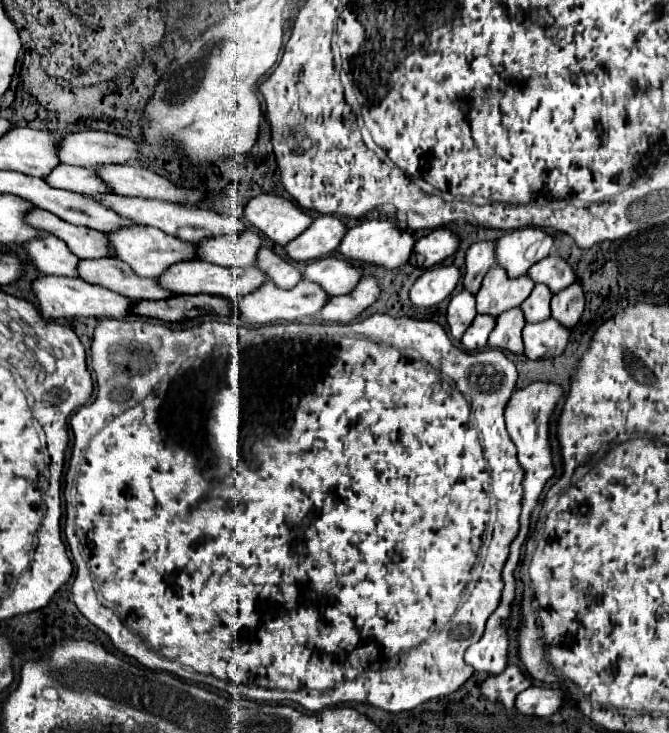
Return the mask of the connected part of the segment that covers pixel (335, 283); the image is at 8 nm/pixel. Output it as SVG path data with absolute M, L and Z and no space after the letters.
M320 258L304 268L304 278L320 284L330 296L352 292L358 280L366 276L366 268L356 266L344 258Z

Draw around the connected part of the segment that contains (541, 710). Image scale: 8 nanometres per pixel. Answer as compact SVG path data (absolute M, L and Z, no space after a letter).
M530 686L528 690L520 692L516 698L516 708L522 714L534 716L552 716L564 706L566 694L560 688L546 688L546 686Z

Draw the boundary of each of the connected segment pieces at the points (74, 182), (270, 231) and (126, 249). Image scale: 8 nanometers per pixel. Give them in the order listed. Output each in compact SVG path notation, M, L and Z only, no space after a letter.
M60 164L52 170L46 182L52 188L62 188L62 190L78 192L78 194L88 194L88 196L112 194L108 184L104 184L104 180L100 182L98 172L94 168L78 168L78 166Z
M260 194L252 198L244 208L244 218L268 240L282 246L300 236L314 220L292 200L274 194Z
M150 226L122 228L122 230L116 230L116 232L108 232L108 238L114 244L116 258L124 260L138 276L146 276L146 278L160 276L160 272L164 272L164 268L168 268L172 264L198 258L198 246L196 244L182 242L182 240L168 236L166 232L150 228Z

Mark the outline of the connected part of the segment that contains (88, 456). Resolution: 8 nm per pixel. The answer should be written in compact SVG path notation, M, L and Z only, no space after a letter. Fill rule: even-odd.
M374 314L374 316L370 316L370 318L366 318L366 320L362 320L362 322L352 322L352 324L332 324L332 326L324 326L324 324L294 324L294 322L290 322L290 324L272 324L272 326L260 326L260 328L246 328L246 326L240 326L240 324L228 324L228 322L210 322L210 328L214 328L214 332L216 332L216 330L218 330L218 342L216 342L216 346L218 346L218 350L212 350L212 344L210 344L210 350L208 350L208 346L204 346L204 348L206 348L206 350L204 350L204 352L206 352L206 356L196 356L196 358L194 358L194 356L192 356L192 358L190 358L190 354L184 354L184 352L186 352L186 350L188 350L188 348L182 348L182 350L172 350L172 348L170 348L170 344L172 344L172 342L166 342L166 344L164 344L164 342L160 342L160 344L162 344L162 346L160 346L160 348L162 348L162 352L152 352L152 342L154 342L154 334L156 334L156 332L162 332L162 324L152 324L152 322L146 322L146 320L116 320L116 318L104 318L104 320L102 320L102 322L100 322L100 324L98 324L98 326L96 326L96 330L94 330L94 340L92 340L92 368L94 368L94 372L96 372L96 380L98 380L98 394L96 394L96 398L94 398L94 402L92 402L92 404L86 404L86 406L82 406L82 408L80 408L80 410L78 410L78 412L76 412L76 414L74 414L74 416L72 416L72 420L70 420L70 424L72 424L72 431L73 431L73 434L74 434L74 443L73 443L73 446L72 446L72 451L71 451L71 456L70 456L70 463L69 463L69 466L68 466L68 472L66 472L66 475L65 475L65 484L64 484L64 491L63 491L63 495L64 495L64 498L65 498L65 503L66 503L66 512L65 512L65 515L66 515L66 523L65 523L65 528L64 528L64 535L65 535L65 538L66 538L66 543L67 543L67 545L68 545L68 546L69 546L69 547L70 547L70 548L69 548L69 550L70 550L70 553L71 553L71 556L72 556L72 559L73 559L73 560L72 560L72 561L73 561L73 563L74 563L74 564L76 564L76 572L74 572L74 582L72 582L72 596L74 596L74 604L76 604L76 608L78 608L78 610L80 610L80 612L82 612L82 614L84 614L84 616L86 616L86 618L88 618L88 620L90 620L90 622L92 622L92 624L96 624L96 626L98 626L98 628L100 628L100 630L102 630L102 632L106 632L106 634L108 634L108 638L110 638L110 642L112 642L112 644L114 644L114 648L116 648L116 650L120 650L120 652L122 652L122 654L126 654L126 656L130 656L130 658L134 658L134 660L138 660L138 662L140 662L140 664L142 664L142 666L146 666L146 668L152 668L152 670L162 670L162 672L170 672L170 674L176 674L176 676L178 676L178 677L179 677L179 678L182 678L182 679L184 679L184 680L186 680L186 681L189 681L189 682L191 682L191 681L192 681L192 682L193 682L193 683L197 683L197 684L206 684L206 686L209 686L209 687L212 687L212 688L216 688L216 686L214 686L214 680L210 680L210 676L214 676L214 678L216 678L216 680L222 680L222 682L230 682L230 684L236 684L236 680L234 680L234 678L232 678L232 668L234 668L234 670L236 670L236 666L238 666L238 670L242 670L242 672L244 672L244 674L242 674L242 678L244 678L244 676L246 676L246 682L242 682L242 684L244 684L244 686L256 686L256 688L236 688L236 690L234 690L234 692L236 692L236 696L244 696L244 698L248 698L248 700L256 700L256 702L278 702L278 704L282 704L282 702L298 702L298 704L300 704L300 706L304 706L304 708L306 708L306 710L310 710L310 712L318 712L318 710L324 710L324 708L334 708L334 706L338 706L338 704L344 704L344 702L366 702L366 704L370 704L370 706L374 706L374 708L382 708L382 710L386 710L386 712L394 712L394 714L396 714L396 712L406 712L406 710L414 710L414 708L416 708L416 706L418 706L418 704L422 704L422 702L428 702L428 700L432 700L432 698L438 698L438 696L446 696L446 694L452 694L452 692L456 692L456 690L458 690L458 688L460 688L460 686L462 686L462 684L464 684L464 682L466 682L466 680L468 680L468 678L470 678L470 676L472 676L472 672L474 672L474 668L472 668L472 666L468 666L468 664L466 664L466 662L464 662L464 652L466 652L466 648L468 648L468 646L470 646L470 644L474 644L474 642L478 642L478 640L480 640L480 638L482 638L482 634L484 634L484 626L486 626L486 620L488 620L488 616L490 616L490 614L492 614L492 612L494 612L494 610L496 610L496 606L498 606L498 604L500 604L500 596L502 596L502 588L504 588L504 582L502 582L502 568L504 568L504 564L506 564L506 560L508 560L508 552L510 552L510 544L512 544L512 540L514 540L514 538L516 538L516 532L518 532L518 530L520 530L520 500L522 500L522 498L524 498L524 490L522 490L522 480L524 480L524 468L520 468L520 462L518 462L518 460L516 460L516 446L514 446L514 444L512 444L512 440L510 440L510 436L508 436L508 432L506 432L506 426L504 426L504 408L506 408L506 404L508 404L508 400L510 400L510 396L512 396L512 392L514 392L514 388L516 388L516 380L518 380L518 372L516 372L516 366L514 366L514 364L512 364L512 362L510 362L510 360L508 360L508 358L506 358L506 354L504 354L504 352L500 352L500 350L482 350L482 352L466 352L466 350L460 350L460 348L456 348L456 346L454 346L454 344L452 344L452 342L450 342L450 338L448 338L448 334L446 334L446 330L444 330L444 328L442 328L442 326L440 326L440 324L438 324L438 322L434 322L434 320L416 320L416 318L396 318L396 316L390 316L390 314ZM86 432L96 432L96 434L94 434L94 436L90 436L90 440L86 440ZM216 432L218 432L218 434L226 434L226 438L212 438L212 434L216 434ZM220 472L228 472L228 474L226 474L226 476L224 476L224 478L222 478L222 480L220 480Z

